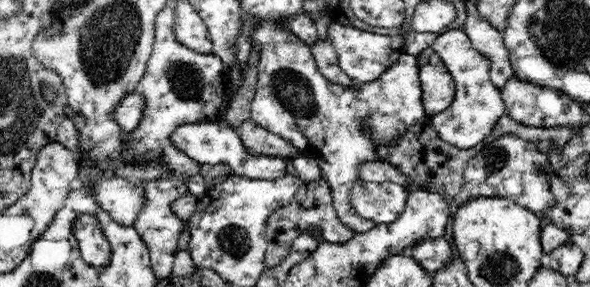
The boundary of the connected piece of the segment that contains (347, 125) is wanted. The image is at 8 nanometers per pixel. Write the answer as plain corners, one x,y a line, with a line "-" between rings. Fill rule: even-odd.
259,21
250,34
254,48
258,48
260,57
256,64
257,86
251,103
252,120
257,126
284,138
297,147
301,154
313,157
320,165
321,177
328,182
339,220
359,234
371,230
376,224
367,220
349,204
349,188
359,179
361,162
375,162
380,145
395,145
405,136
411,124
422,122
425,116
422,103
422,90
419,74
419,62
416,55
401,55
397,62
388,68
377,80
360,83
358,87
343,87
328,81
317,68
315,59
306,45
290,29
279,25
279,21

